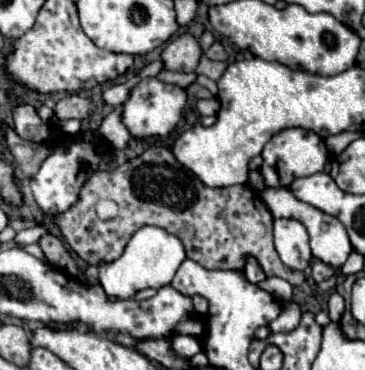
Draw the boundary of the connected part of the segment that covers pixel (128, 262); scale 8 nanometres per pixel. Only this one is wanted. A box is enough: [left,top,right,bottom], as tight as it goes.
[97,227,187,299]

